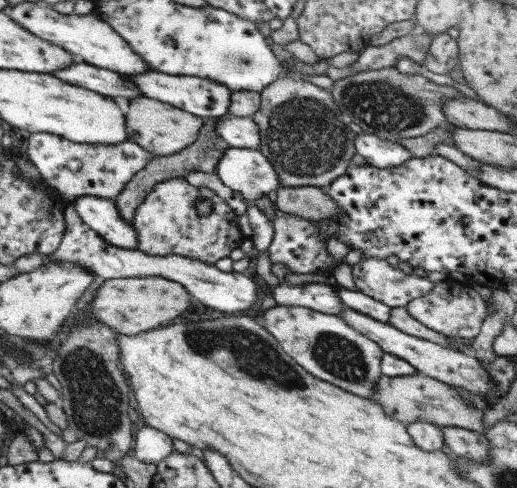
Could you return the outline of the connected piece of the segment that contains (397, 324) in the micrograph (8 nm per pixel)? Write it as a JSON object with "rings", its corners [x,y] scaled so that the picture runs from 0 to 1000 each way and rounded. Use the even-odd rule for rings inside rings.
{"rings":[[[785,629],[756,631],[750,660],[762,672],[783,680],[785,684],[830,697],[832,701],[849,705],[859,713],[880,715],[880,711],[870,705],[870,689],[851,684],[830,668],[816,664],[787,637]]]}

